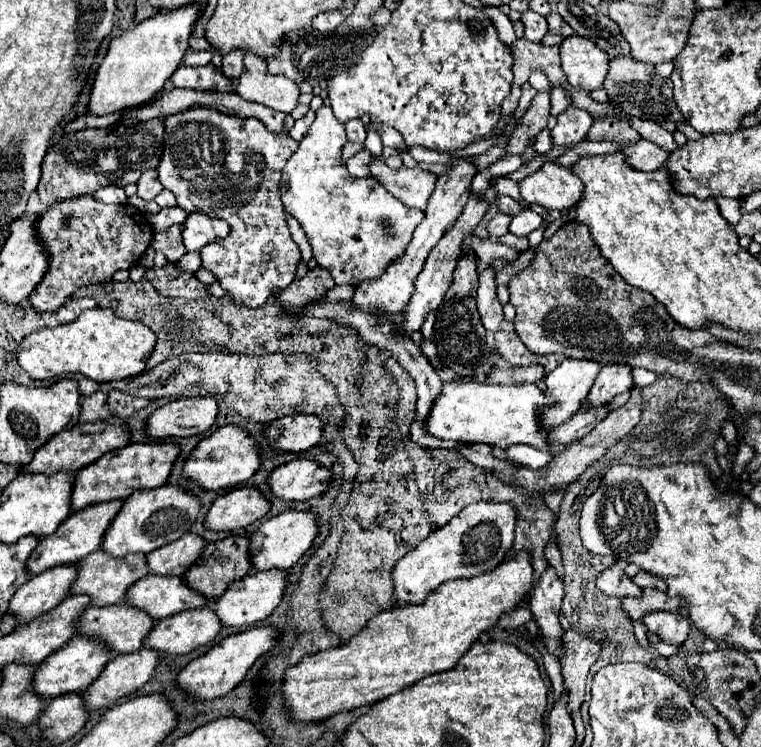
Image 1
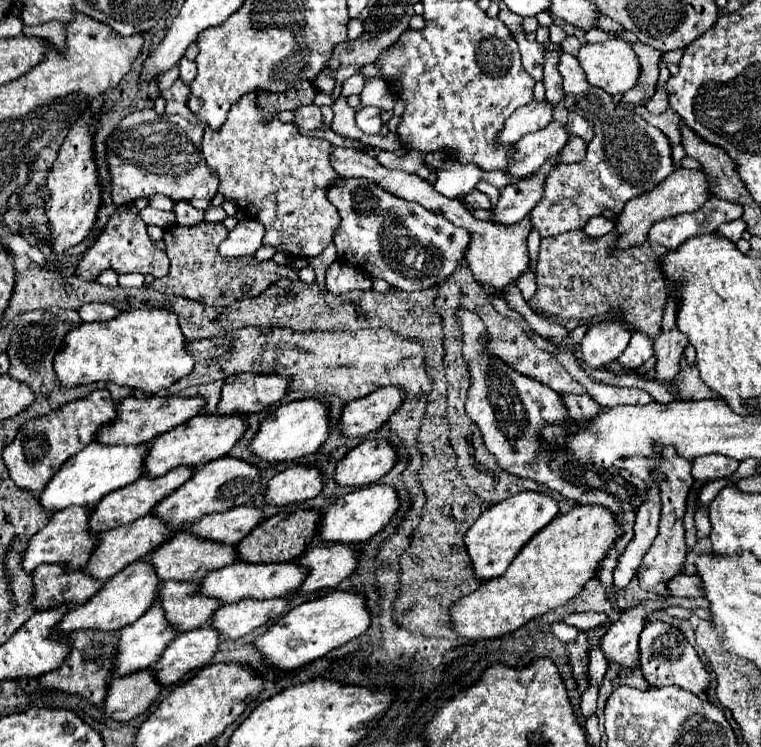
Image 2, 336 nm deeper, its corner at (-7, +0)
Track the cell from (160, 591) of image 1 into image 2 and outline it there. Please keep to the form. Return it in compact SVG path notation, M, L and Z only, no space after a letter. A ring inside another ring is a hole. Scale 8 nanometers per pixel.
M233 562L225 568L213 570L203 576L199 582L199 592L207 598L215 598L221 604L233 604L243 598L253 598L253 600L267 600L267 598L279 598L279 596L289 596L295 592L301 582L305 580L307 570L293 564L293 562L283 562L283 564L247 564L247 562Z

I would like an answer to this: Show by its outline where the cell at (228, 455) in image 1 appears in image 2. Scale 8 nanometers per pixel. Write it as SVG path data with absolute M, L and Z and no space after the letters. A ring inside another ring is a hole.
M315 398L295 400L289 404L281 404L271 414L267 414L267 418L259 424L259 430L255 432L249 450L265 462L299 460L307 454L313 454L325 442L327 430L329 430L327 404L323 400L315 400Z

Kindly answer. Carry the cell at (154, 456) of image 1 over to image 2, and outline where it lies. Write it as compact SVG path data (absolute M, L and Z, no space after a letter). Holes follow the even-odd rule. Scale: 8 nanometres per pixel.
M199 414L199 416L193 416L189 422L165 432L165 434L159 434L149 442L145 462L143 462L143 468L145 468L143 474L147 478L159 478L177 466L195 468L195 466L203 466L211 460L217 460L217 458L225 456L235 446L235 442L241 438L245 428L247 428L247 422L239 414L231 414L231 416Z

